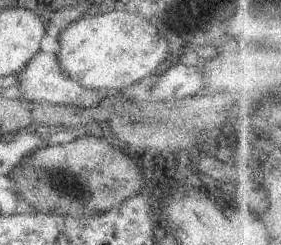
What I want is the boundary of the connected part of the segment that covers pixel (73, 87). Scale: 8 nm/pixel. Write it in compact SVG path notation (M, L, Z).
M40 50L26 65L20 69L20 71L17 71L16 77L18 77L18 89L22 91L22 97L24 99L27 99L28 101L38 102L41 104L64 104L64 105L71 105L76 106L79 108L87 108L91 105L94 105L95 103L98 103L102 98L107 97L108 93L107 91L101 91L101 90L91 90L85 87L82 87L79 83L76 83L76 80L72 79L71 77L68 77L59 66L59 61L57 60L57 57L55 54L50 54L48 52L43 52Z

